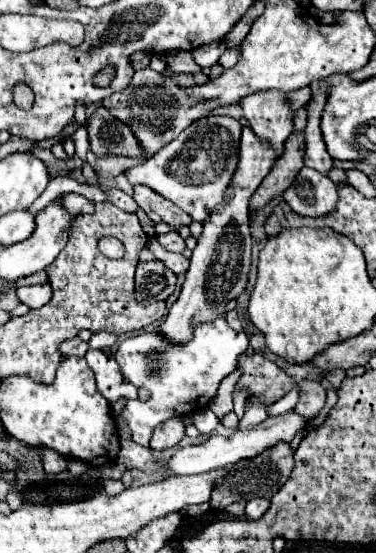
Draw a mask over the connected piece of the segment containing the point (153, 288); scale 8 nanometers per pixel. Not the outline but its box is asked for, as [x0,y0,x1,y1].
[136,261,176,305]

